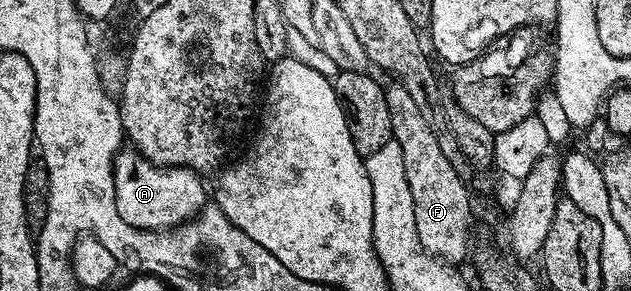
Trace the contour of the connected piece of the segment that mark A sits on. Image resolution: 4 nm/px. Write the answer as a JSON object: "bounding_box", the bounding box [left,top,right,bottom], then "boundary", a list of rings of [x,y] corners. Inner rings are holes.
{"bounding_box":[113,149,206,232],"boundary":[[[128,149],[113,161],[115,180],[115,208],[118,216],[134,230],[169,232],[182,224],[196,219],[206,205],[202,175],[181,166],[157,166],[138,152]]]}

